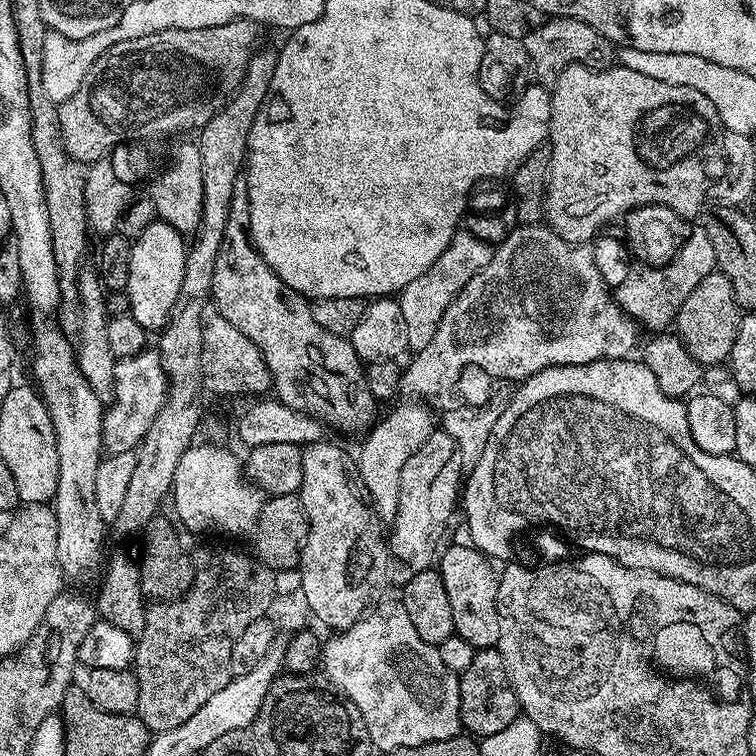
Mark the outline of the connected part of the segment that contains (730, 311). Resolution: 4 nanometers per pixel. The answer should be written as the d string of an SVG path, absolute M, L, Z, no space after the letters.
M717 270L706 274L706 278L702 278L702 282L698 282L698 286L694 286L694 291L686 297L686 302L682 302L674 328L684 341L686 350L690 350L690 354L694 354L702 366L723 365L734 350L734 338L738 338L741 315L742 309L734 298L734 286L730 286L730 278Z

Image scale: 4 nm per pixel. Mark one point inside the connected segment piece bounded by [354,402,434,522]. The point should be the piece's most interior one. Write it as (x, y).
(387, 448)

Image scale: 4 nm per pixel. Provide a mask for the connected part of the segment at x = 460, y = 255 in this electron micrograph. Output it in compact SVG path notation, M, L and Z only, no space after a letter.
M458 230L450 246L446 246L446 250L437 255L438 262L434 262L430 270L423 272L422 278L414 278L410 286L398 294L402 315L406 317L408 346L413 353L422 351L430 343L430 338L434 338L434 330L438 330L438 322L442 322L442 314L446 314L450 302L454 302L466 282L470 282L470 278L474 278L474 274L478 274L486 262L490 262L493 251L493 245L474 238L472 231Z

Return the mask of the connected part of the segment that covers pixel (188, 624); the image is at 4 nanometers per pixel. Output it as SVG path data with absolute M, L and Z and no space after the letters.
M209 547L202 552L199 559L199 579L196 580L193 596L188 596L187 600L181 600L178 604L169 605L168 608L155 608L152 603L147 605L146 626L140 631L139 637L134 644L134 671L138 682L138 706L136 707L135 715L140 717L140 721L148 727L149 732L155 734L166 730L174 730L174 726L182 726L182 722L186 722L186 718L191 718L201 706L206 706L206 701L216 691L222 690L228 685L228 681L233 677L230 670L230 650L234 650L234 642L238 638L238 634L242 634L242 630L246 630L246 626L250 626L250 622L265 619L272 611L272 603L275 597L276 573L267 568L265 564L260 563L255 555L248 553L247 556L244 552L231 552L228 548L210 549Z

